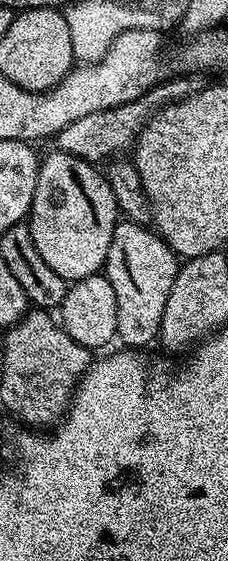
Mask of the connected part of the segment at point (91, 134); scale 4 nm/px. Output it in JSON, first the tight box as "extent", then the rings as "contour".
{"extent":[55,73,206,164],"contour":[[[188,73],[183,77],[169,77],[159,86],[152,87],[138,101],[118,105],[114,109],[102,109],[102,113],[89,113],[86,117],[81,117],[79,121],[73,121],[70,125],[66,125],[55,135],[55,150],[70,153],[74,157],[84,159],[87,163],[103,164],[105,161],[127,152],[124,150],[127,147],[129,150],[135,144],[140,130],[161,107],[167,107],[169,103],[176,103],[180,99],[204,90],[206,81],[203,79],[205,78],[198,73]]]}

